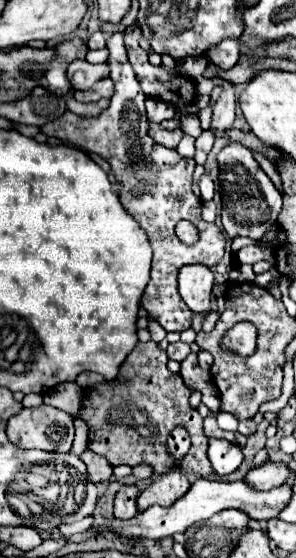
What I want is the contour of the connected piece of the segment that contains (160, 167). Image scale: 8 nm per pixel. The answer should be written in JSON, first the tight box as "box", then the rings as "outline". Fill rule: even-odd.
{"box":[41,32,225,332],"outline":[[[115,32],[107,40],[109,50],[109,76],[115,82],[115,94],[111,98],[111,106],[103,110],[95,118],[81,118],[73,112],[65,112],[61,118],[41,126],[41,132],[53,138],[61,138],[65,142],[83,146],[89,152],[103,156],[115,174],[117,192],[125,210],[141,224],[145,230],[149,244],[153,248],[153,268],[151,280],[143,294],[143,308],[153,316],[167,332],[183,332],[191,326],[193,312],[183,304],[177,288],[177,272],[185,264],[207,264],[215,266],[221,262],[225,252],[225,236],[213,222],[205,222],[201,218],[201,200],[191,190],[191,176],[195,168],[195,160],[181,158],[175,150],[167,150],[161,144],[155,144],[147,136],[147,116],[145,116],[145,92],[141,90],[141,82],[127,60],[127,50],[123,42],[125,34]],[[179,220],[191,220],[199,228],[199,242],[195,246],[185,246],[175,236],[175,224]]]}

